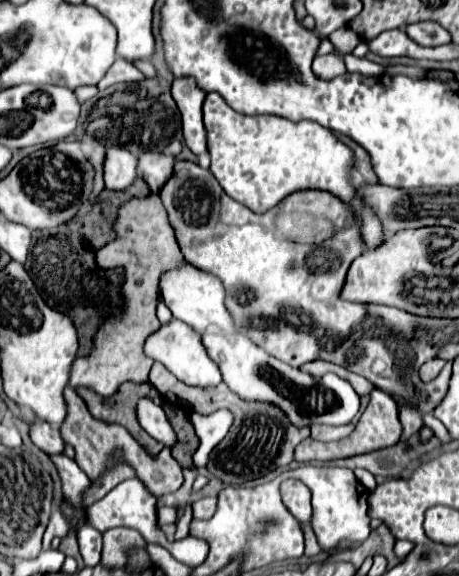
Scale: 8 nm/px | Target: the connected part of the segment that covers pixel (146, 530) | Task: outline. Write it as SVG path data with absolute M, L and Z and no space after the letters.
M133 477L133 479L119 483L115 489L111 489L101 501L93 503L87 509L87 521L91 521L91 525L101 533L105 533L107 529L113 529L113 527L131 527L131 529L137 529L149 543L159 543L159 545L167 547L165 535L157 527L157 521L155 521L155 503L157 503L157 499L147 491L143 481Z

